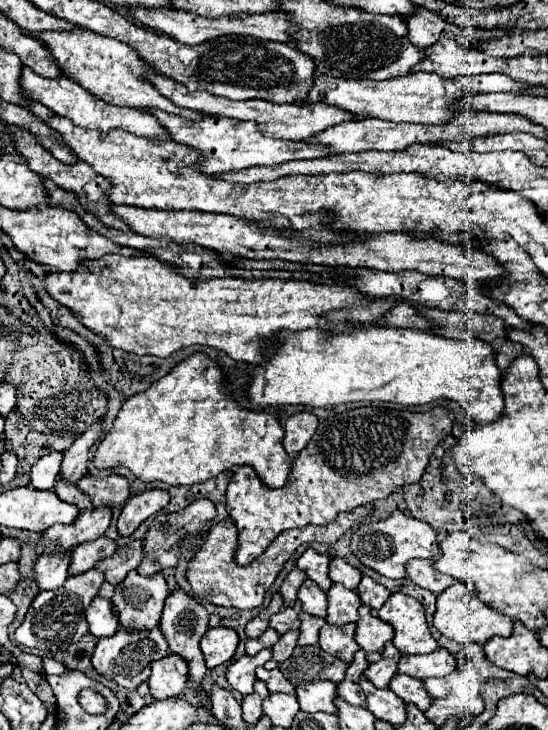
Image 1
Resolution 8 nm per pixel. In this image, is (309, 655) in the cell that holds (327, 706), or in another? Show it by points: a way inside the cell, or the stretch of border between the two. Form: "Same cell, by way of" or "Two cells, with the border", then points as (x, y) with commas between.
Two cells, with the border (296, 687), (300, 686), (301, 684), (310, 684), (313, 682), (318, 682), (319, 680), (330, 680), (331, 682), (334, 682), (336, 685)

